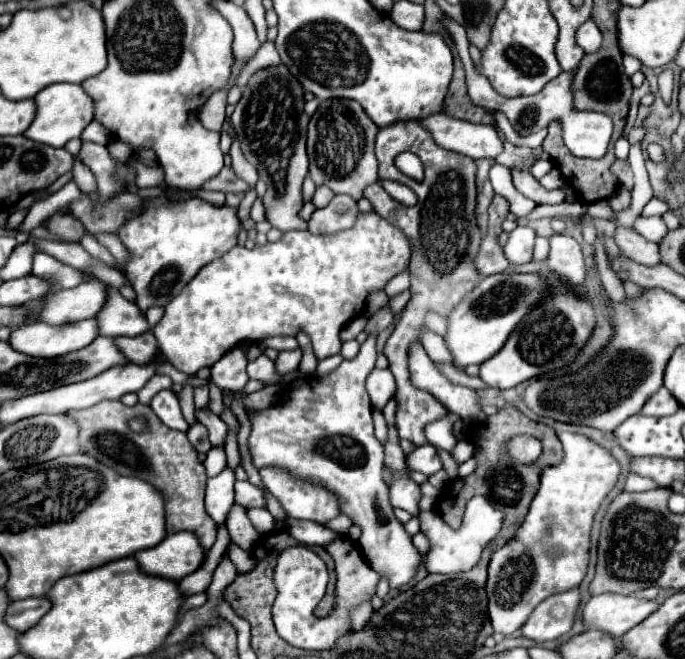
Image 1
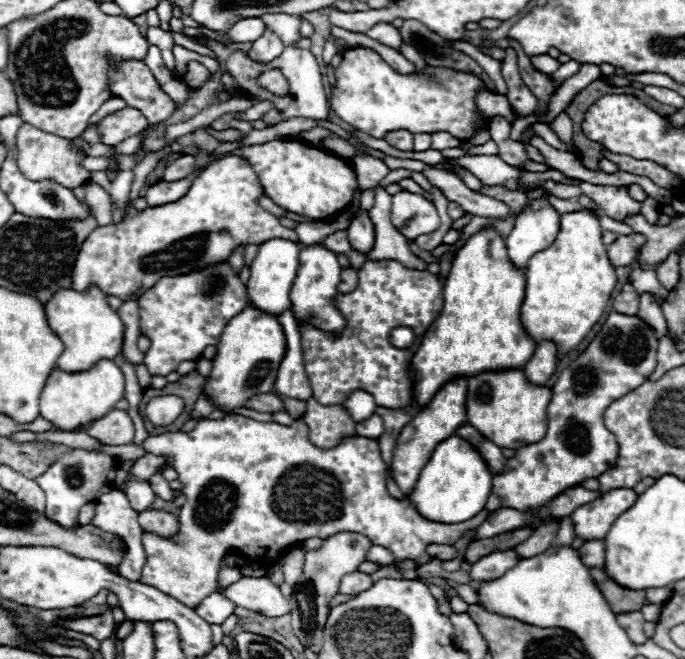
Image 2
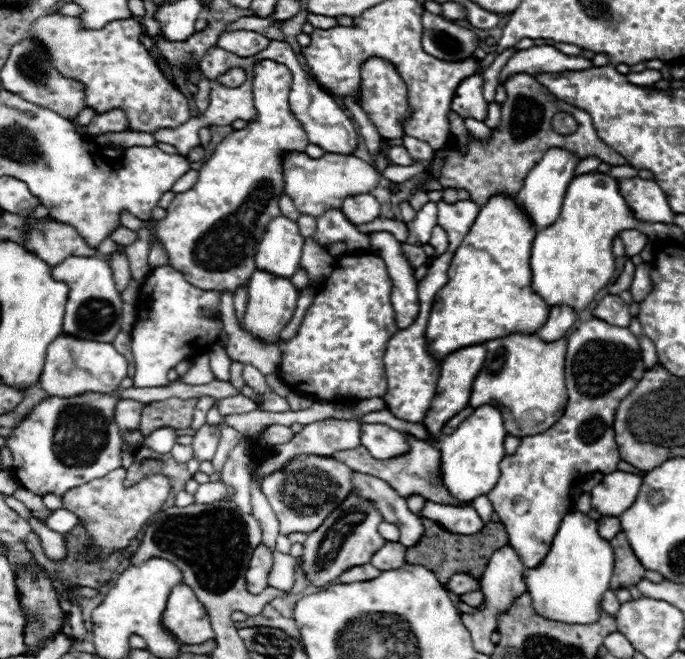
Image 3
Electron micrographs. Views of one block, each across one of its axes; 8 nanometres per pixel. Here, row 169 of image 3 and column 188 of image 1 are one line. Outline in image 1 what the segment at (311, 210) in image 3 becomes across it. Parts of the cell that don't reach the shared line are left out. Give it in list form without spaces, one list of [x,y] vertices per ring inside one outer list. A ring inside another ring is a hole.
[[[370,212],[370,214],[360,214],[356,224],[346,230],[346,232],[340,232],[340,234],[334,234],[334,236],[314,236],[310,232],[286,232],[282,236],[282,240],[278,242],[268,242],[264,246],[254,246],[252,250],[248,250],[246,246],[234,246],[232,250],[228,250],[224,256],[216,258],[214,262],[206,264],[188,284],[186,288],[166,306],[166,312],[164,312],[164,318],[152,328],[156,340],[158,340],[158,346],[160,350],[164,352],[164,356],[182,372],[186,372],[188,376],[194,376],[200,368],[204,366],[212,366],[214,362],[218,362],[222,358],[222,354],[226,354],[230,348],[234,348],[236,344],[242,344],[242,342],[256,342],[256,340],[262,340],[264,336],[294,336],[296,332],[304,330],[310,334],[312,338],[312,348],[314,348],[314,354],[318,360],[324,360],[332,354],[338,354],[340,352],[340,330],[342,326],[346,326],[354,316],[358,316],[364,308],[364,302],[368,298],[368,294],[376,292],[376,290],[382,290],[386,286],[388,280],[392,280],[396,274],[400,274],[406,266],[408,266],[408,260],[410,260],[410,242],[406,240],[406,236],[402,234],[402,230],[398,230],[396,226],[388,224],[384,218],[380,218],[376,212]],[[185,385],[183,389],[177,394],[183,416],[190,426],[197,422],[193,394],[194,388],[190,385]]]

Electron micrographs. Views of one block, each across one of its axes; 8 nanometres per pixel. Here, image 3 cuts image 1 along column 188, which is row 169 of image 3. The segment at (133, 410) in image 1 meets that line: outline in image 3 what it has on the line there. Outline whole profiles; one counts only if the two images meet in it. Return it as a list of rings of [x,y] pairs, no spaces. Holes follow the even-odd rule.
[[[524,72],[514,74],[504,82],[504,88],[508,92],[508,100],[502,106],[502,124],[498,130],[492,130],[490,142],[474,142],[470,138],[466,156],[460,156],[460,150],[456,146],[450,150],[446,150],[446,148],[436,150],[436,154],[442,154],[446,158],[440,180],[438,180],[444,188],[468,190],[470,198],[478,206],[486,204],[496,194],[516,196],[518,190],[522,188],[528,172],[542,160],[542,156],[550,148],[564,148],[564,150],[576,154],[580,160],[584,160],[588,156],[598,156],[602,162],[612,164],[612,166],[628,164],[628,160],[624,156],[618,156],[618,152],[614,152],[608,144],[604,144],[596,136],[592,120],[584,110],[580,110],[568,102],[562,104],[534,76],[524,74]],[[558,112],[568,112],[578,122],[578,130],[572,136],[562,136],[552,130],[550,122],[552,122],[554,114],[558,114]]]

